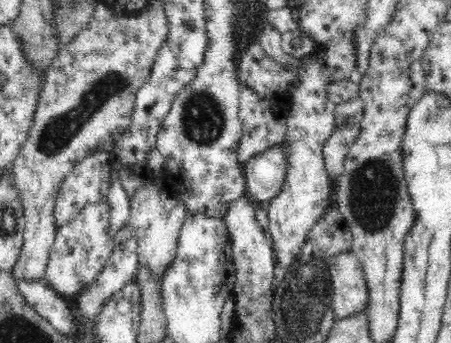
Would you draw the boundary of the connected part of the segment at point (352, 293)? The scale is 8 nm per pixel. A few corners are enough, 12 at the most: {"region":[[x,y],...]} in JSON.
{"region":[[352,250],[327,260],[336,318],[369,305],[369,287]]}

